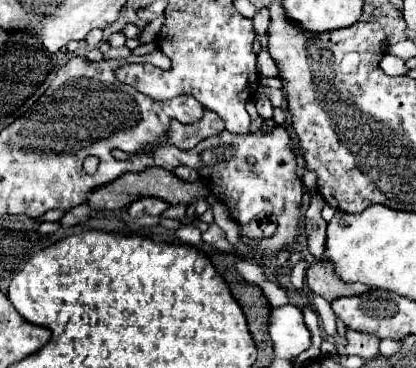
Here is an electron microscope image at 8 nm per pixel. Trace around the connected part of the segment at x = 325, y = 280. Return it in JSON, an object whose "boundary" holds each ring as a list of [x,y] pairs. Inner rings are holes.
{"boundary":[[[321,261],[313,267],[309,267],[307,287],[315,295],[319,295],[327,301],[333,301],[333,299],[339,299],[339,297],[353,297],[353,295],[361,295],[361,293],[371,291],[371,287],[361,285],[361,283],[343,283],[343,281],[339,281],[339,277],[335,277],[333,267],[327,261]]]}

